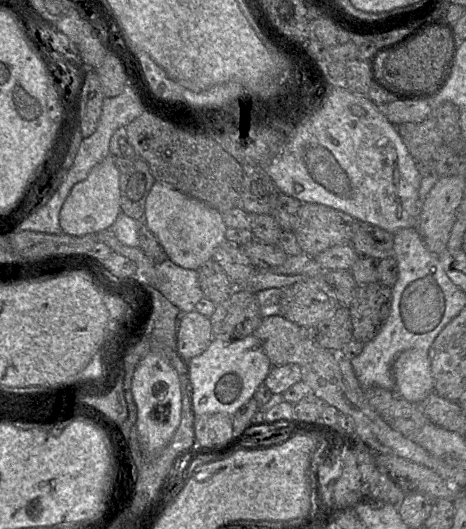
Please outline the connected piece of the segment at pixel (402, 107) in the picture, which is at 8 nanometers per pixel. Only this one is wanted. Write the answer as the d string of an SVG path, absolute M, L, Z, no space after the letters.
M425 98L415 101L400 101L396 99L396 101L386 106L379 107L383 109L385 116L393 125L420 123L432 117L430 100L432 99Z

